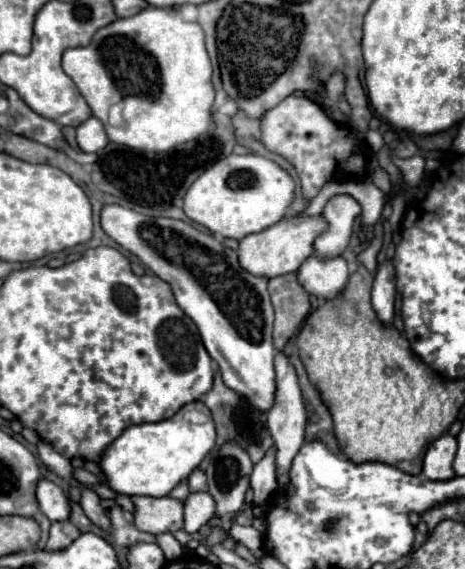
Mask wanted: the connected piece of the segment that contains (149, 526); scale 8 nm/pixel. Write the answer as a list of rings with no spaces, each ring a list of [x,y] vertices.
[[[131,497],[135,503],[135,527],[151,535],[183,529],[183,503],[173,497]]]

